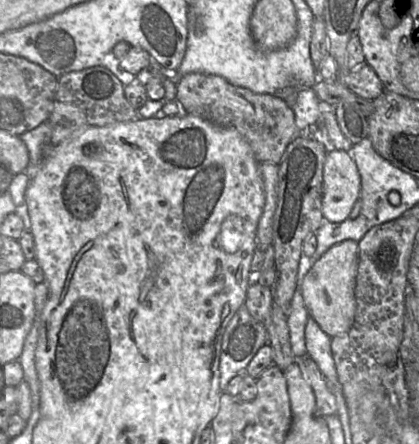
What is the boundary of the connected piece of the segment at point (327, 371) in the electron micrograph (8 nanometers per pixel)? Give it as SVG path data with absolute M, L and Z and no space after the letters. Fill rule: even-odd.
M309 316L305 326L305 343L307 355L316 362L331 392L335 395L337 416L341 424L347 425L349 415L331 352L331 337L320 328L312 316Z

